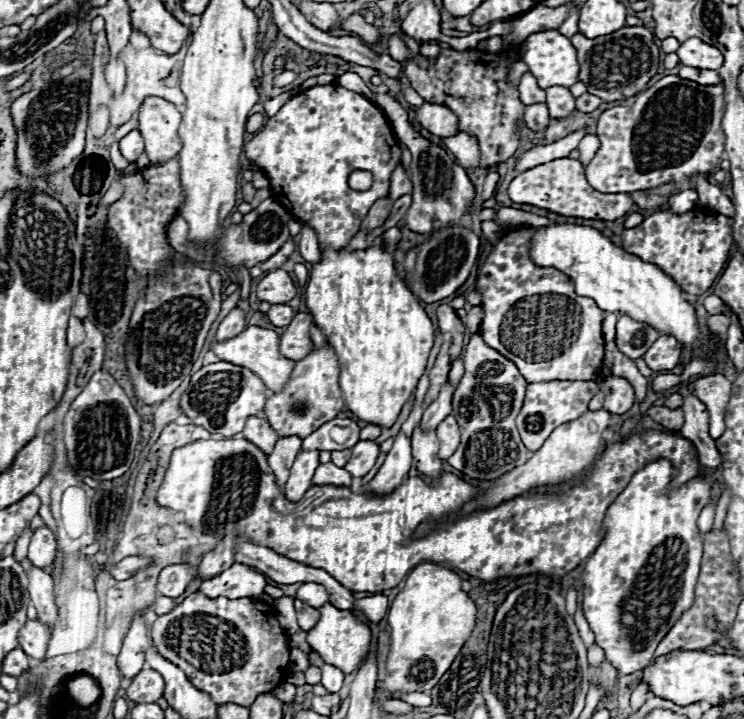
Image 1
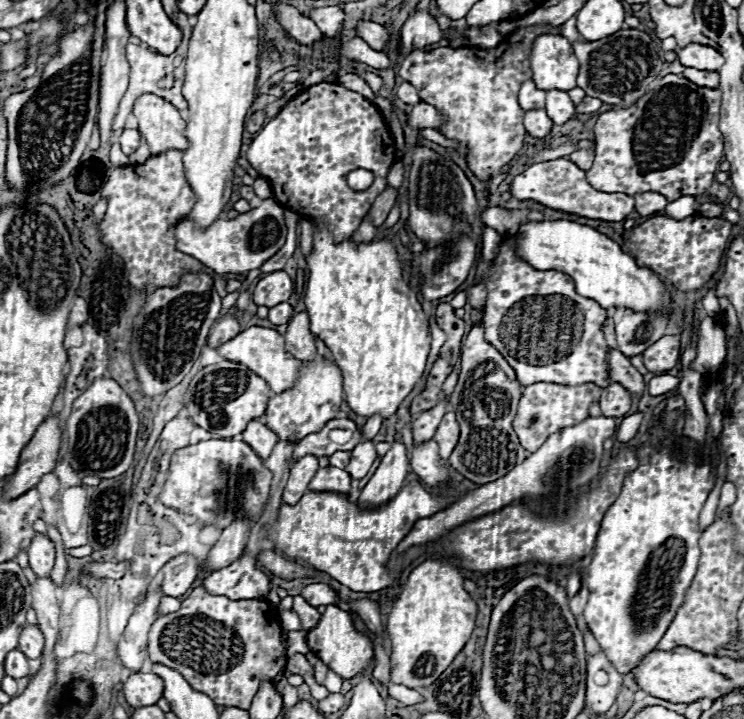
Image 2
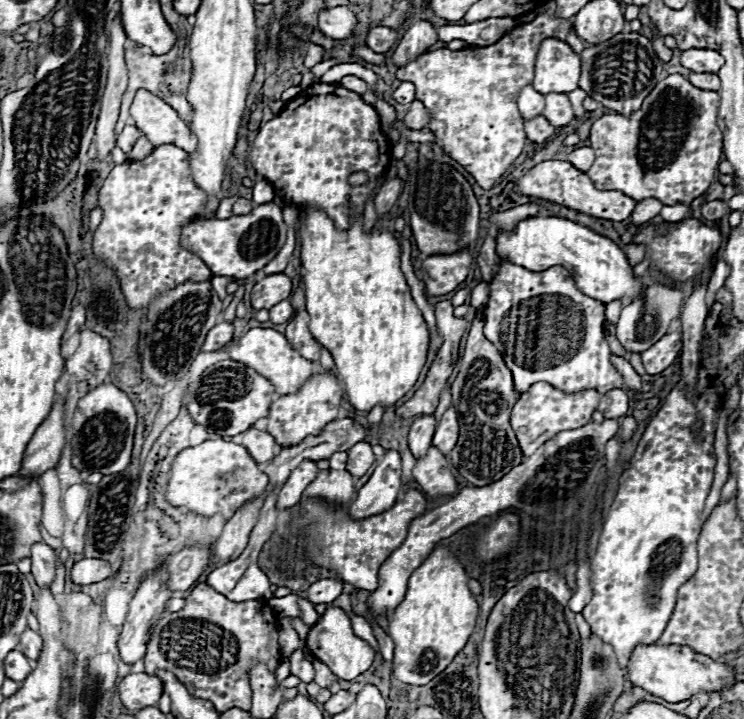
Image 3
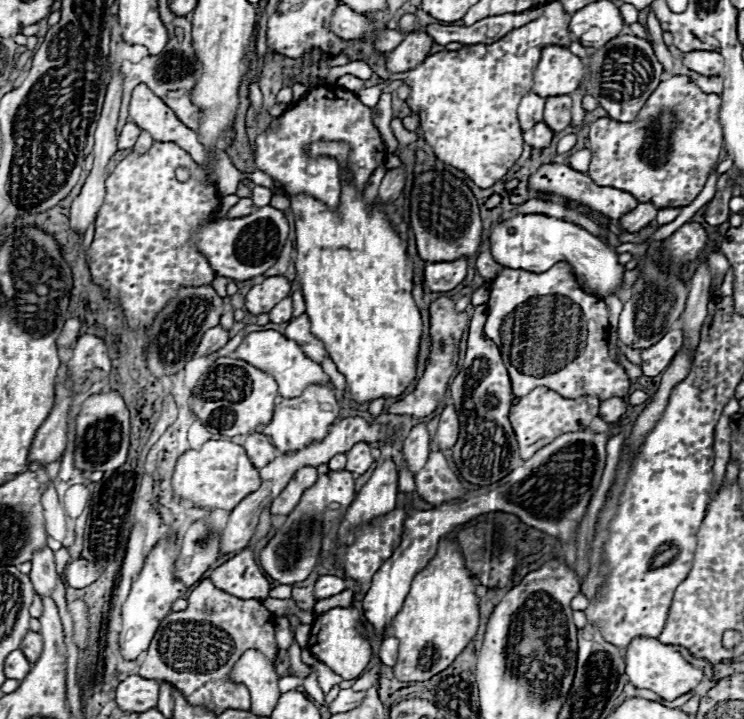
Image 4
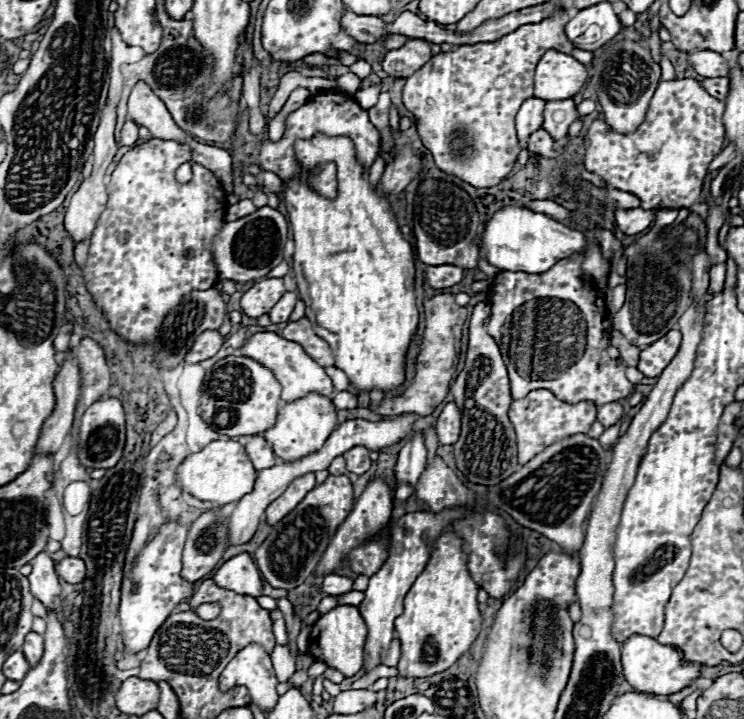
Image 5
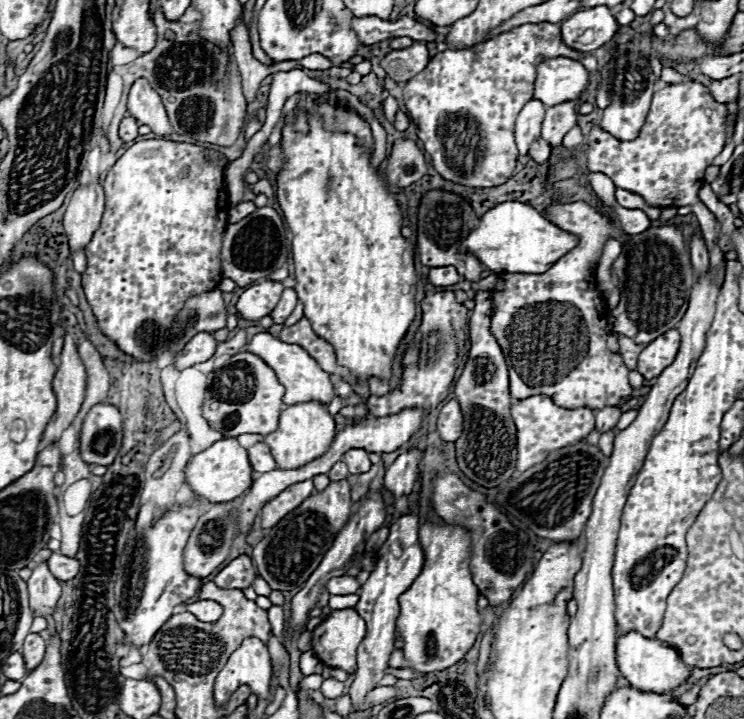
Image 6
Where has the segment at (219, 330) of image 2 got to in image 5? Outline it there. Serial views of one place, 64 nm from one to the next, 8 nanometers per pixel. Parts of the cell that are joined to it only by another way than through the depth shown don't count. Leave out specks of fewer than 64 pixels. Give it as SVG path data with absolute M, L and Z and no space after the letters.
M216 330L202 332L194 340L194 344L188 350L188 354L184 356L184 364L196 364L196 362L202 362L202 360L212 358L216 354L216 350L220 350L222 344L224 344L224 338Z

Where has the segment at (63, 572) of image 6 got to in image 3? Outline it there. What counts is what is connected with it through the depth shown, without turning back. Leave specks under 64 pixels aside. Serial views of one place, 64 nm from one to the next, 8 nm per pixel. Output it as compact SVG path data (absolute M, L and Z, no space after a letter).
M82 558L70 570L70 578L78 586L100 582L110 574L112 574L112 568L108 566L108 562L100 562L96 558Z

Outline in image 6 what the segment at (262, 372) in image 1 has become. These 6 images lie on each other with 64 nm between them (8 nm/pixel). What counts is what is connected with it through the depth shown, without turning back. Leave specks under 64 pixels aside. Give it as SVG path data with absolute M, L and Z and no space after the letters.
M268 332L256 334L250 344L246 344L242 348L244 352L252 352L260 358L264 358L264 362L268 362L268 366L272 366L272 370L276 372L278 380L284 384L286 394L284 394L284 404L292 406L292 404L300 404L300 402L320 402L320 404L330 404L336 398L334 392L334 384L330 382L330 374L324 372L320 368L320 364L308 356L308 352L296 344L286 344L280 342L278 338L274 338Z

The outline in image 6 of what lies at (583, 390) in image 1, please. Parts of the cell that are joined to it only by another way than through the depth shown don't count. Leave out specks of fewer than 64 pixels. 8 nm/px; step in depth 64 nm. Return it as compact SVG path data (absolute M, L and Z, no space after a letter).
M532 396L526 400L520 400L512 406L512 418L518 428L518 472L526 472L528 468L540 464L548 454L552 454L558 448L576 444L584 440L594 430L594 412L588 408L576 408L576 410L564 410L552 402L548 396Z

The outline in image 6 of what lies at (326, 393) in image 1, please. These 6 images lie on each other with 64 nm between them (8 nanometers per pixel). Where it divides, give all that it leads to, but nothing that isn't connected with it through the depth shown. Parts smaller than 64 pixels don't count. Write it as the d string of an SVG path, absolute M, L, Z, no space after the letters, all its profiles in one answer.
M302 402L302 404L292 404L292 406L284 408L280 414L278 430L264 436L264 440L270 446L272 456L276 458L280 470L296 470L328 452L328 448L334 440L334 434L336 434L334 426L336 426L334 416L328 414L324 404Z

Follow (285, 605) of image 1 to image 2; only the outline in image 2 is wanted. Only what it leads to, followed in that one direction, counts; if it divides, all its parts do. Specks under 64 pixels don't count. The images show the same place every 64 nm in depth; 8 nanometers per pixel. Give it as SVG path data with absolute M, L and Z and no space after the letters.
M284 610L280 613L280 622L284 631L301 631L302 626L298 615L293 610Z

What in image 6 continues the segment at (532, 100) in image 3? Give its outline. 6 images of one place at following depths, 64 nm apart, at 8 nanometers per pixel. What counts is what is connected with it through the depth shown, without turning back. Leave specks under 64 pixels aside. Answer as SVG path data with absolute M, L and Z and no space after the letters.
M530 100L516 118L516 146L520 156L528 154L528 148L534 140L540 138L540 122L544 120L546 106L542 102Z

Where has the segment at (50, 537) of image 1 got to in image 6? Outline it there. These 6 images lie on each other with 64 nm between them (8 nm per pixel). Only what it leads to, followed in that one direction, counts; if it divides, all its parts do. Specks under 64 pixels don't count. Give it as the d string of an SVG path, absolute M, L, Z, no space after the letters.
M46 562L34 568L32 576L28 578L28 594L34 616L48 618L54 614L56 602L60 598L60 582L50 574Z

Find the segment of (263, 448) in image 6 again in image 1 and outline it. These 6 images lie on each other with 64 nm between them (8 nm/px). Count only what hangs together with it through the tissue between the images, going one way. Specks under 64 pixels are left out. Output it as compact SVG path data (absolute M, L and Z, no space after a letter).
M262 416L248 418L242 436L246 440L250 440L252 444L256 444L264 454L270 454L274 444L276 444L276 440L278 440L278 434L268 426L266 418L262 418Z

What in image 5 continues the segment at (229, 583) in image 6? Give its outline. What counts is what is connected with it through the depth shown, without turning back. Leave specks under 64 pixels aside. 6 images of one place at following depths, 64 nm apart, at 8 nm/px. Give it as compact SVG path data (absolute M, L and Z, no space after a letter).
M246 552L224 562L212 580L220 588L236 590L238 594L246 594L246 596L254 596L254 598L262 594L260 592L260 588L262 588L260 572L254 566L250 554L246 554Z

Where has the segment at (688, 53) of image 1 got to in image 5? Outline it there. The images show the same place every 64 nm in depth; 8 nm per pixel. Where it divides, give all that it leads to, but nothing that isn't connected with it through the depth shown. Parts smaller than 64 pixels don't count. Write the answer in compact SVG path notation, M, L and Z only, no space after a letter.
M712 50L690 52L690 64L704 78L722 78L722 76L728 76L726 60L724 60L721 54L716 54Z

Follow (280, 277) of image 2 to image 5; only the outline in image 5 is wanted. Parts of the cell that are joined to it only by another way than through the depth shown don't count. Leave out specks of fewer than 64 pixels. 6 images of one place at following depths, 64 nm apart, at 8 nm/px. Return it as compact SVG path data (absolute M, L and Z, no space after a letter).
M268 278L258 284L254 284L244 296L240 298L240 310L242 314L250 318L260 318L262 314L268 314L272 306L284 296L286 288L282 278Z

